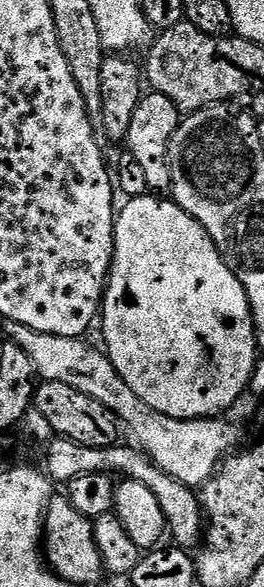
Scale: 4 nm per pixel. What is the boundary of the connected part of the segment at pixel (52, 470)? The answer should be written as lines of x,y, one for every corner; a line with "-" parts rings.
62,436
50,439
47,447
49,447
47,475
50,481
65,486
70,480
79,478
79,474
95,474
96,472
118,474
117,472
122,472
120,474
122,477
143,482
143,486
147,486
147,490
151,490
155,498
159,498
159,506
163,506
168,535
171,540
173,536
172,543
176,547
193,550
202,543
203,509
198,493
173,478
171,474
159,470
159,466
155,466
153,459
146,456
140,448
134,448
125,442
118,442
109,448
92,448

